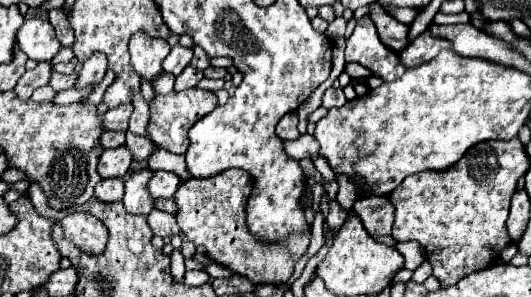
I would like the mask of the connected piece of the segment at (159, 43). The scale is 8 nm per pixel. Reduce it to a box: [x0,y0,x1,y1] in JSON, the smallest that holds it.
[129,33,169,83]

